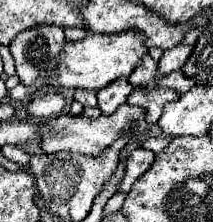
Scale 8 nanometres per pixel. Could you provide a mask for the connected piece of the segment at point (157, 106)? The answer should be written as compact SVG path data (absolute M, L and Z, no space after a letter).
M134 89L128 97L130 105L140 105L148 111L150 115L150 123L156 123L162 115L162 109L168 101L176 101L180 95L174 89Z

